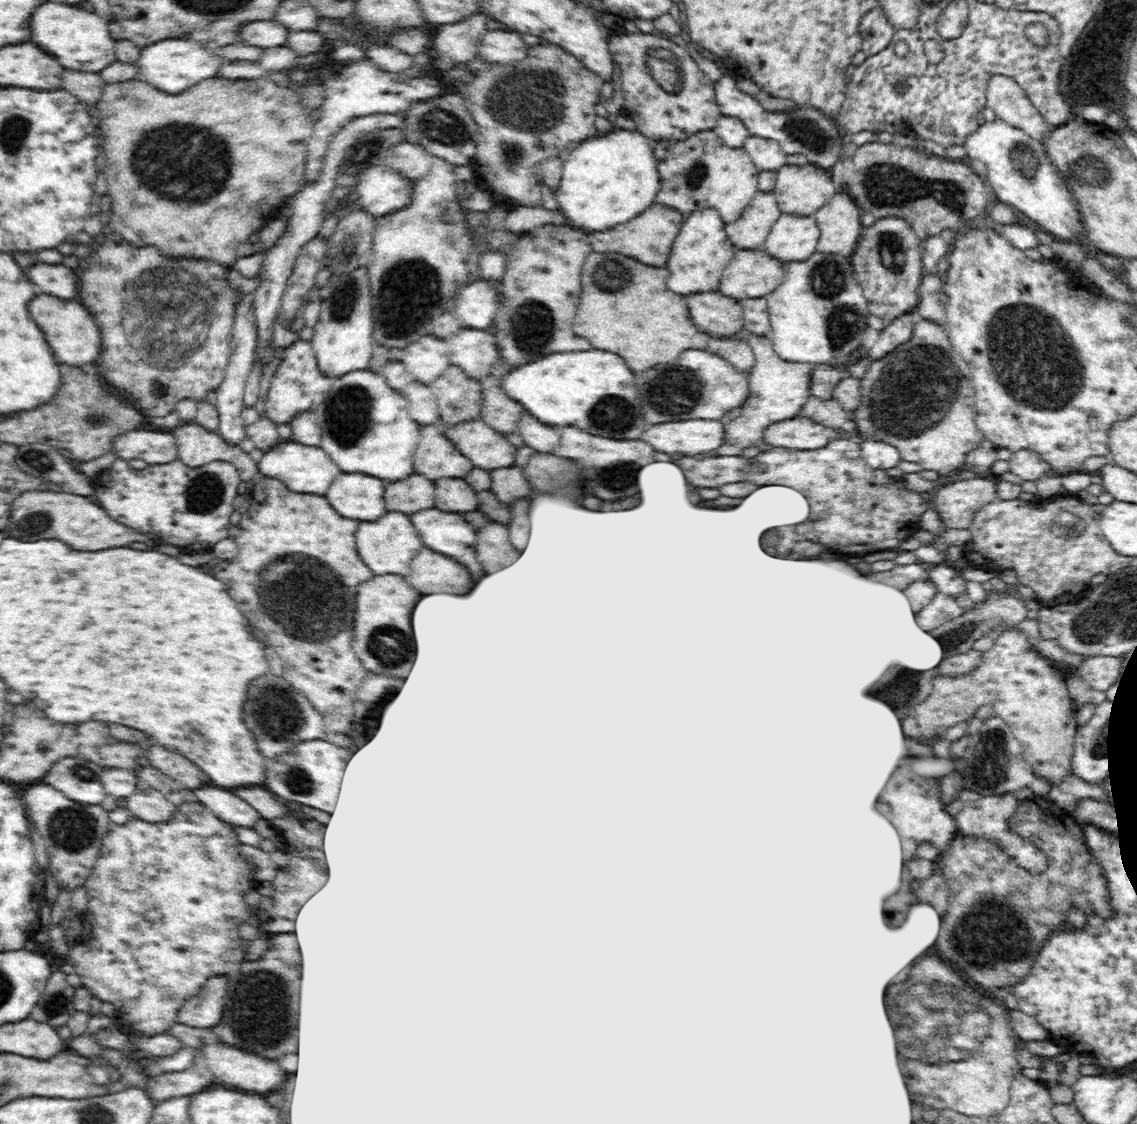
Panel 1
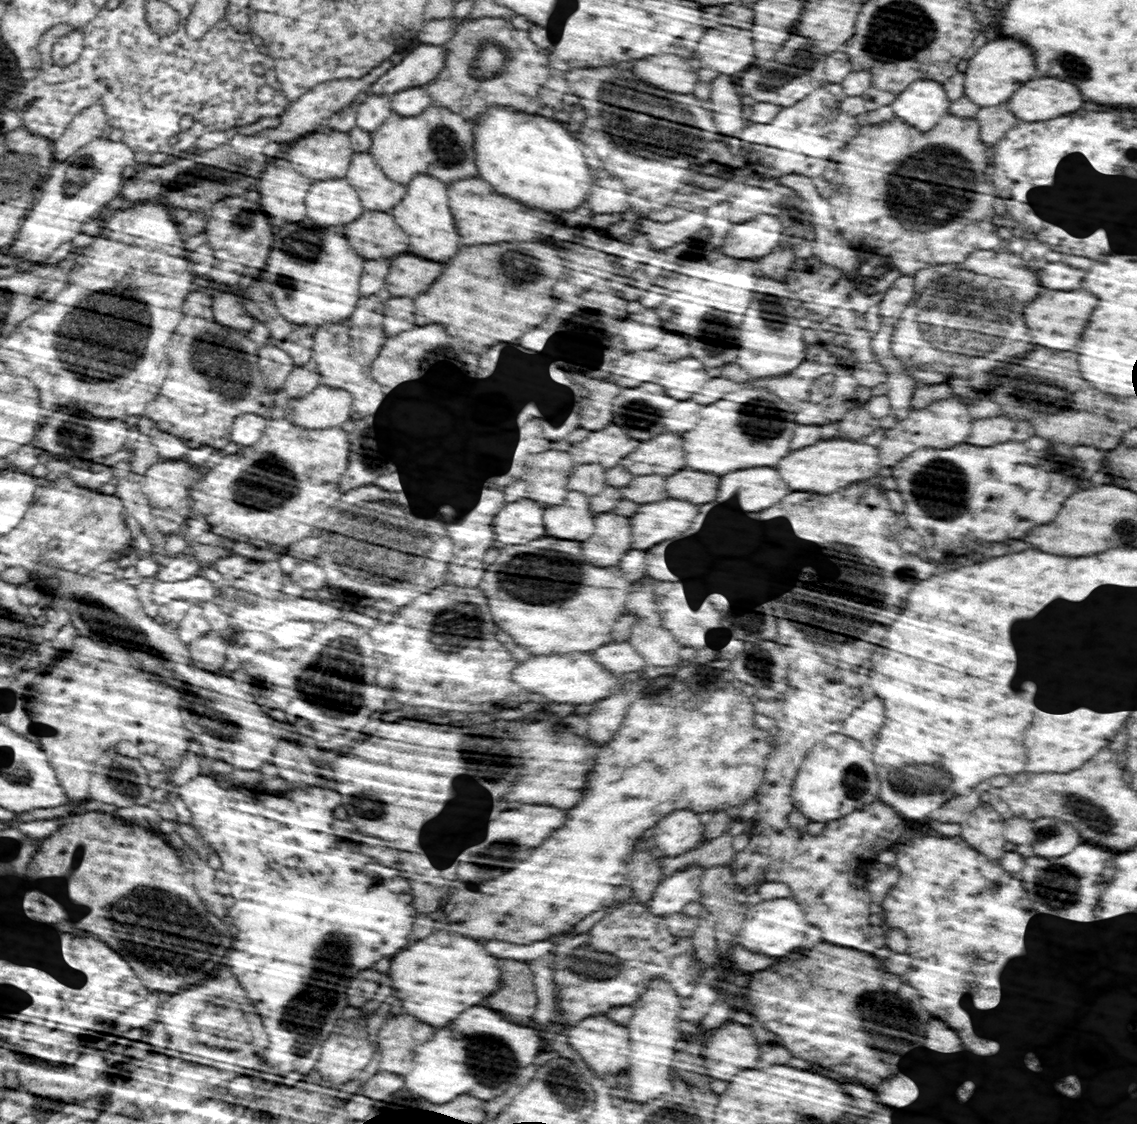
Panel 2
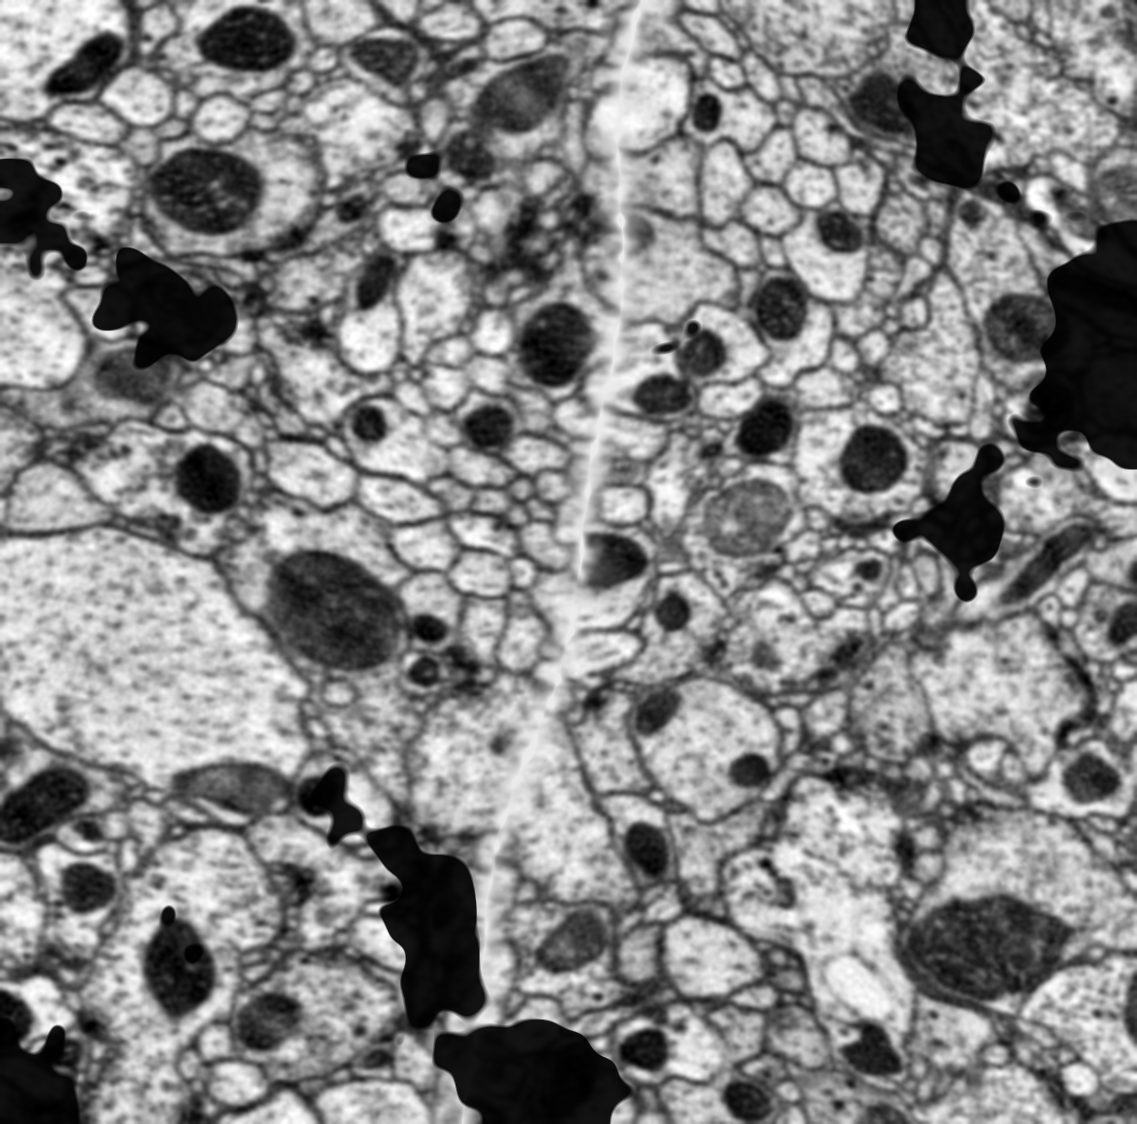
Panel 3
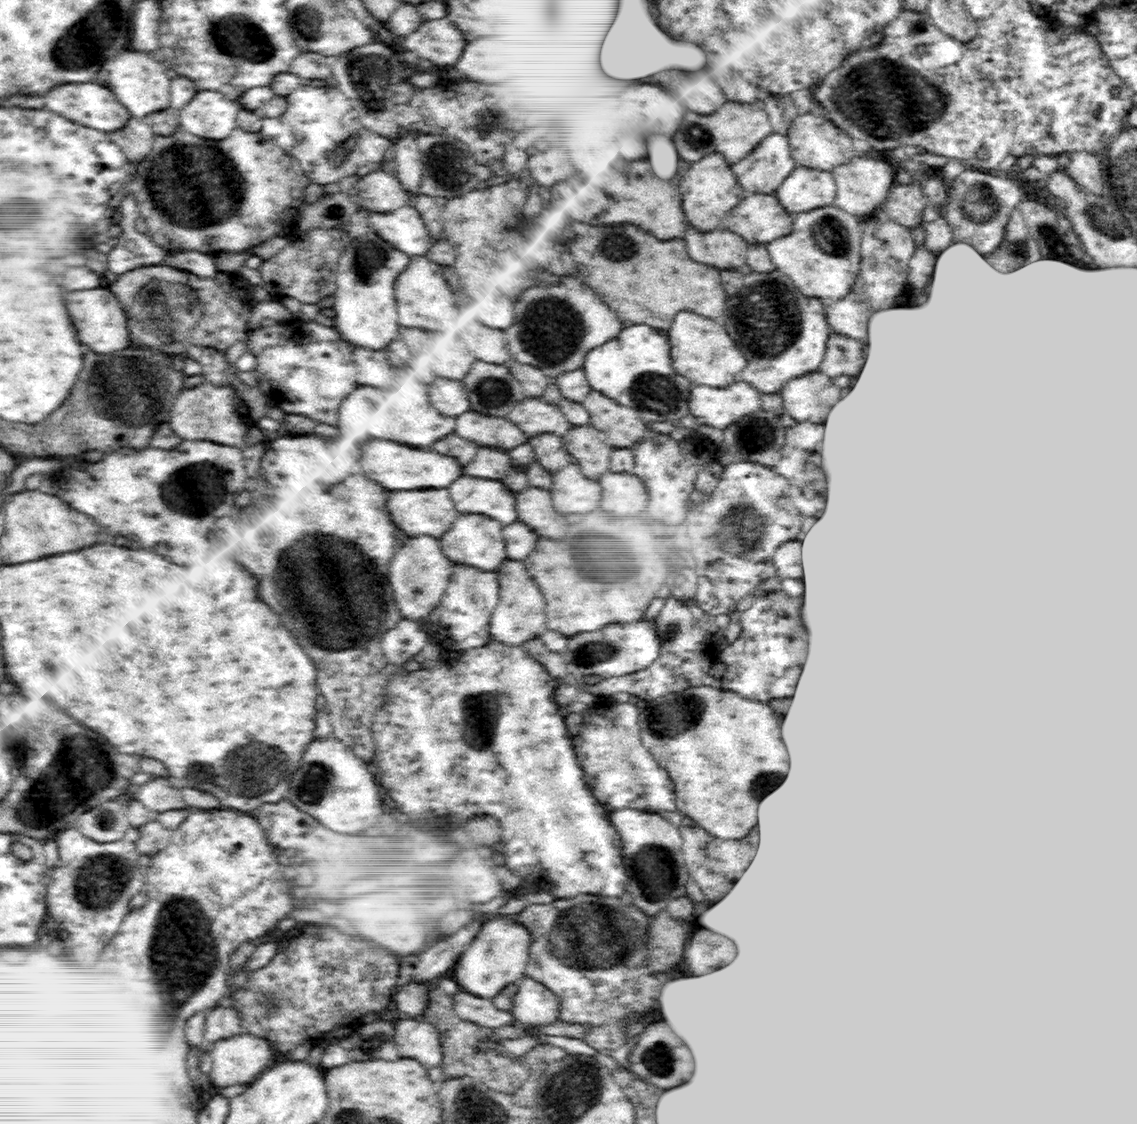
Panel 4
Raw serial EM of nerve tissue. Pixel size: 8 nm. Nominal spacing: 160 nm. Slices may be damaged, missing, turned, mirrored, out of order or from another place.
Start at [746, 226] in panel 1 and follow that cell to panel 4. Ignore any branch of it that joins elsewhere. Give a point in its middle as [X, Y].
[764, 171]

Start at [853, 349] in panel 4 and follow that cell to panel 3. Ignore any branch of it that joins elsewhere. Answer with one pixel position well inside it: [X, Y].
[843, 356]

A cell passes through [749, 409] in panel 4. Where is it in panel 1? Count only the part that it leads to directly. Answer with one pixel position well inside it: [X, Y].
[690, 437]

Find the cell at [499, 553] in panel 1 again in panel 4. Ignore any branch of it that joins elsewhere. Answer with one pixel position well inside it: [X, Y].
[534, 507]

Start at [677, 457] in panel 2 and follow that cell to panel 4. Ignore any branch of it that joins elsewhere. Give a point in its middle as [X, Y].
[484, 431]

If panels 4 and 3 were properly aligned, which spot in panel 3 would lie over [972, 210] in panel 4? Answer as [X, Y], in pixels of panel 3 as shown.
[963, 215]

